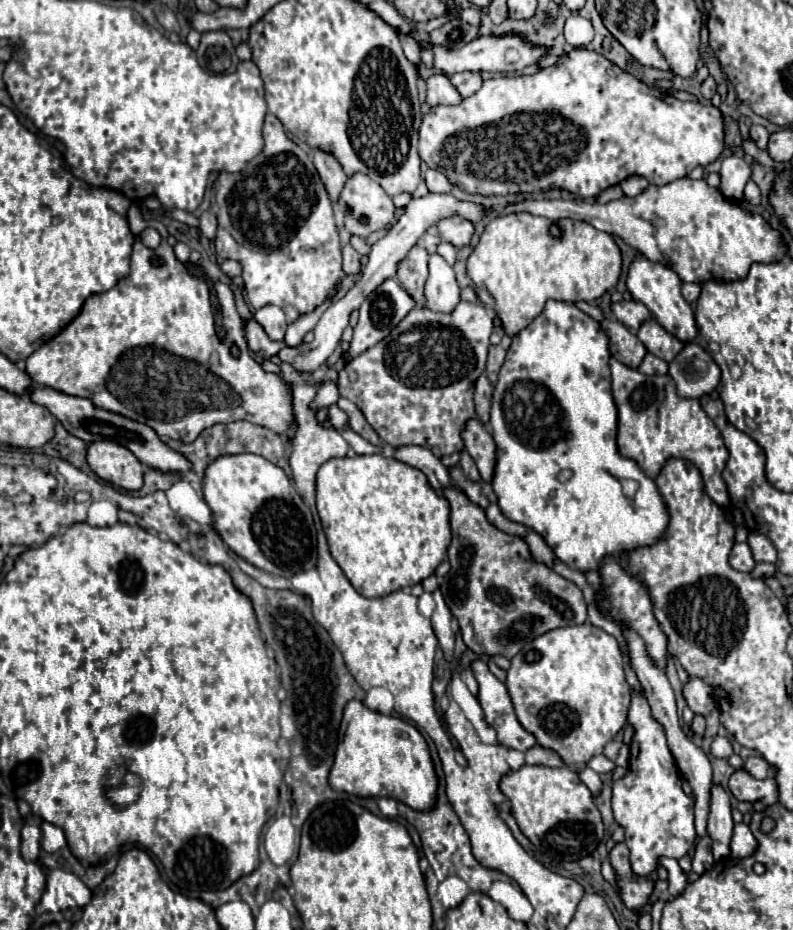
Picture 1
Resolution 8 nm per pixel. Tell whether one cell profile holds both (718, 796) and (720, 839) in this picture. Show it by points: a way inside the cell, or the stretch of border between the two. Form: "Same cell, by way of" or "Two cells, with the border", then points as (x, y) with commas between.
Same cell, by way of (718, 818)

